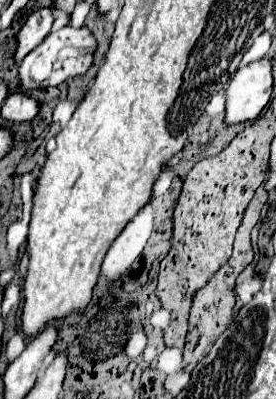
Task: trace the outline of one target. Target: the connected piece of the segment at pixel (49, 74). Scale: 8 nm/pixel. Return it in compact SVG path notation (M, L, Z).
M65 26L57 32L49 32L49 36L43 40L41 46L37 46L33 52L29 52L21 64L19 64L19 90L27 92L33 88L47 88L47 86L59 86L61 82L69 82L71 78L85 74L91 66L95 50L95 40L87 28L71 28Z

